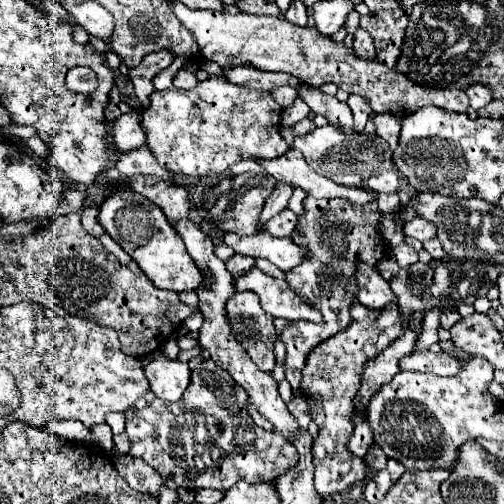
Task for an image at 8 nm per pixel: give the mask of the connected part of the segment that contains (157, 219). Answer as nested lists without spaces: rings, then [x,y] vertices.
[[[130,188],[116,190],[116,194],[110,194],[100,206],[100,224],[112,240],[138,262],[156,288],[184,292],[196,290],[202,284],[202,276],[196,272],[196,264],[188,260],[188,252],[184,252],[184,244],[180,244],[180,236],[176,236],[176,230],[168,218],[164,218],[164,212],[148,198],[132,192]]]

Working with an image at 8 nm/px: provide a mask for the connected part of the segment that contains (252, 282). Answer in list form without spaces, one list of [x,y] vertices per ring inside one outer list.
[[[252,266],[248,272],[242,272],[234,280],[234,288],[238,292],[250,290],[258,294],[262,308],[272,314],[274,318],[286,318],[286,320],[308,320],[308,322],[320,322],[322,316],[316,308],[308,306],[284,280],[274,278],[256,266]]]

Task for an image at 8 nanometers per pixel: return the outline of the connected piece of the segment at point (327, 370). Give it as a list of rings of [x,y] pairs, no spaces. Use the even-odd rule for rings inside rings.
[[[360,302],[352,304],[352,324],[338,332],[336,336],[320,342],[316,348],[310,350],[306,364],[302,368],[304,388],[312,392],[312,396],[320,396],[320,404],[312,408],[312,418],[320,428],[320,436],[314,440],[312,454],[314,454],[314,486],[320,498],[330,494],[344,494],[356,482],[366,478],[366,464],[362,458],[356,458],[346,450],[346,444],[352,436],[352,396],[360,390],[360,378],[364,364],[378,356],[386,346],[390,346],[402,334],[402,316],[398,306],[386,308],[384,312],[368,312],[362,308]]]

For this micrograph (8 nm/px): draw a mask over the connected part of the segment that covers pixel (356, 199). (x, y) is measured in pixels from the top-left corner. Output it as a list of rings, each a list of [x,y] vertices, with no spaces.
[[[288,150],[284,156],[278,156],[274,160],[258,160],[270,176],[276,180],[288,180],[292,186],[300,186],[306,194],[312,194],[316,198],[336,198],[342,196],[350,200],[352,204],[368,204],[368,200],[374,200],[376,194],[370,194],[362,188],[348,188],[334,184],[332,180],[316,174],[300,156],[296,150]]]

